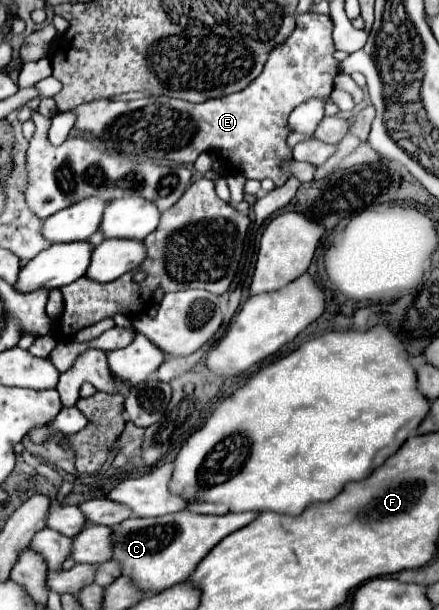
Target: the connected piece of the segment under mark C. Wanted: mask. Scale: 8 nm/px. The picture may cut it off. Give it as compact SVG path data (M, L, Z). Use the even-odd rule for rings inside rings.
M173 512L159 518L129 518L115 526L113 530L113 558L121 566L121 574L131 578L131 582L143 592L143 594L157 594L161 590L167 590L175 584L181 584L187 580L187 576L193 572L193 568L201 562L201 558L227 534L247 526L257 514L225 514L225 516L201 516L193 512Z

